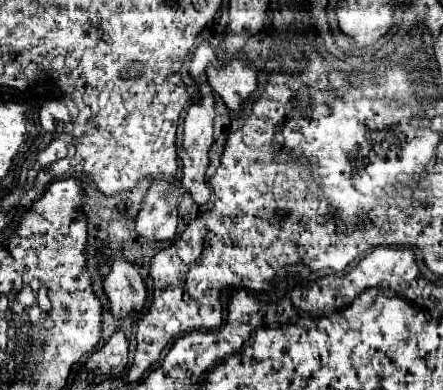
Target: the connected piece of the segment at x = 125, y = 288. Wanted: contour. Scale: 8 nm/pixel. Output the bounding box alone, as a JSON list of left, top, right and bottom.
[103,259,147,317]

